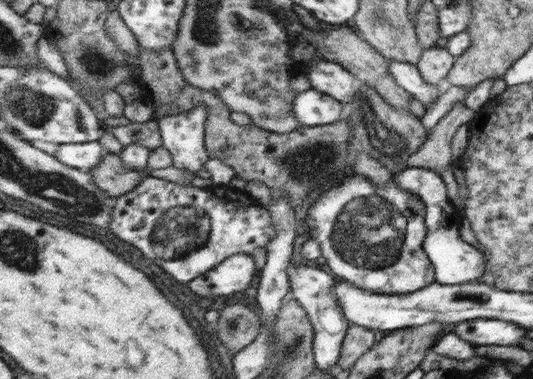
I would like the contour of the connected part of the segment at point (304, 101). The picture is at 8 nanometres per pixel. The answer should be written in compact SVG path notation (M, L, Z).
M311 88L300 93L294 108L300 126L309 128L339 122L341 112L342 106L337 99Z

